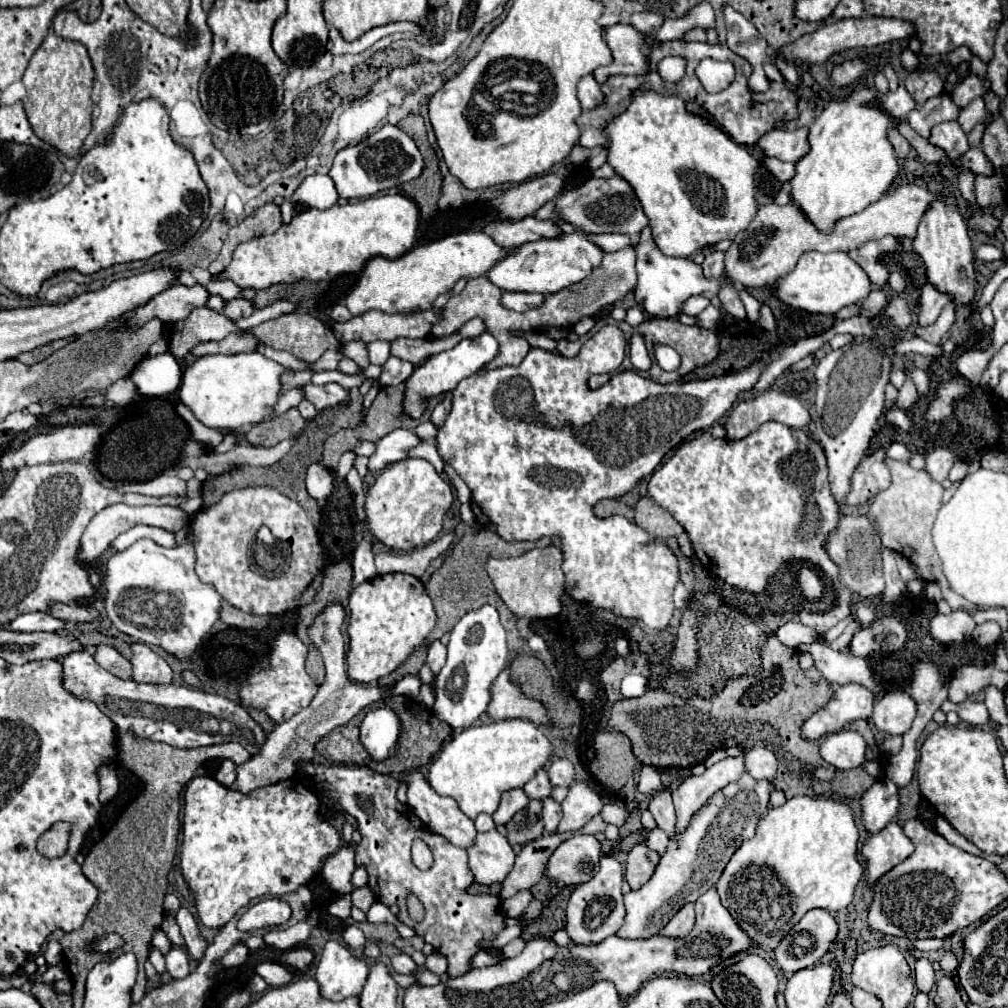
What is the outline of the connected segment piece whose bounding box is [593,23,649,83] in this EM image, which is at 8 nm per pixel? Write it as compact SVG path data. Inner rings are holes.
M617 23L605 29L605 41L611 49L613 63L605 67L597 67L593 77L597 83L605 83L609 75L639 75L647 71L647 55L649 45L645 43L645 35L635 31L627 23Z

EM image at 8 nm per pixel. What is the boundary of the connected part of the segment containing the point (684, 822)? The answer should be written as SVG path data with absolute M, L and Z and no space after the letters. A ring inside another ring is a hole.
M727 757L713 767L709 767L701 777L687 777L675 791L673 791L673 805L677 813L677 831L675 835L681 835L685 827L689 827L691 817L707 803L711 795L715 795L719 789L723 789L727 783L739 779L739 775L745 771L743 757Z

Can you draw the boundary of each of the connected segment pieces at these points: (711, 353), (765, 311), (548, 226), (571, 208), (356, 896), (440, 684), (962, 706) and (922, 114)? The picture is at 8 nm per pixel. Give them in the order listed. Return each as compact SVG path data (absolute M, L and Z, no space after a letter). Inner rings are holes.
M649 319L649 321L645 321L645 323L637 325L637 327L631 327L631 325L627 325L625 321L619 321L619 327L625 331L627 339L631 339L633 335L641 335L641 337L645 339L647 347L651 347L653 341L655 341L655 343L671 345L673 349L677 349L677 353L681 355L681 365L679 365L679 369L667 373L667 371L663 371L663 369L657 365L655 357L651 357L651 361L653 361L651 369L649 369L649 371L639 371L643 377L653 379L653 381L657 381L657 383L673 383L673 381L681 379L683 375L687 375L689 371L693 371L693 369L697 369L697 367L701 367L701 365L711 363L711 361L719 355L719 339L717 339L715 333L705 331L705 329L699 329L699 327L683 325L683 323L679 323L677 319Z
M767 305L761 307L761 319L759 319L759 325L761 325L763 329L767 329L767 331L775 331L775 329L777 329L775 319L773 319L773 313L771 313L771 309L769 309Z
M525 217L521 221L493 221L485 227L501 247L519 247L527 241L537 241L541 237L557 237L561 229L553 221L539 221L535 217Z
M593 177L581 187L565 191L557 199L557 209L559 209L561 219L569 221L577 229L583 229L585 233L625 233L637 239L641 229L649 223L631 185L621 177L611 177L611 179Z
M361 887L361 889L355 889L355 891L351 893L351 901L353 901L353 905L355 905L359 911L367 913L369 907L373 905L375 897L373 897L373 891L371 891L369 887Z
M483 605L477 611L469 611L453 627L451 641L447 645L447 663L433 681L433 713L441 721L449 723L455 731L471 727L477 717L487 711L489 687L493 687L493 679L497 679L497 675L505 669L505 663L509 663L509 649L505 629L499 623L495 607Z
M945 701L941 703L939 707L943 713L949 713L949 711L955 711L963 721L975 725L975 727L983 727L989 723L989 711L983 703L975 703L975 701L965 701L965 703L951 703L951 701Z
M941 93L933 99L927 99L923 107L913 109L907 115L909 125L921 135L921 137L929 137L931 129L943 121L953 121L959 115L959 107L953 103L951 95Z

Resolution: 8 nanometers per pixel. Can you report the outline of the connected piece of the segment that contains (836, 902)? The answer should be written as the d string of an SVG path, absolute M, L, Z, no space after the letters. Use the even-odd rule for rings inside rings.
M793 797L785 805L771 809L765 817L761 817L755 837L747 839L733 853L721 879L717 881L721 903L731 915L737 915L737 925L745 931L745 935L749 935L751 941L765 951L775 951L781 939L809 909L819 907L825 911L841 911L851 903L853 891L863 875L863 867L857 861L857 839L859 831L851 809L845 803L831 797ZM751 867L757 867L761 873L769 873L771 877L747 877Z

